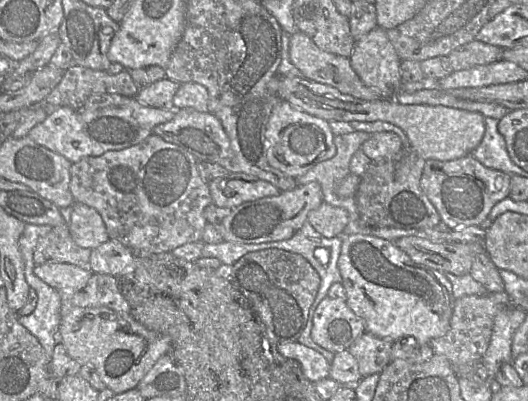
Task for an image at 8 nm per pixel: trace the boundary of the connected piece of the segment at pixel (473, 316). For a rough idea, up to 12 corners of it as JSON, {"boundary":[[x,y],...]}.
{"boundary":[[505,291],[456,299],[449,331],[430,342],[454,370],[481,361]]}

